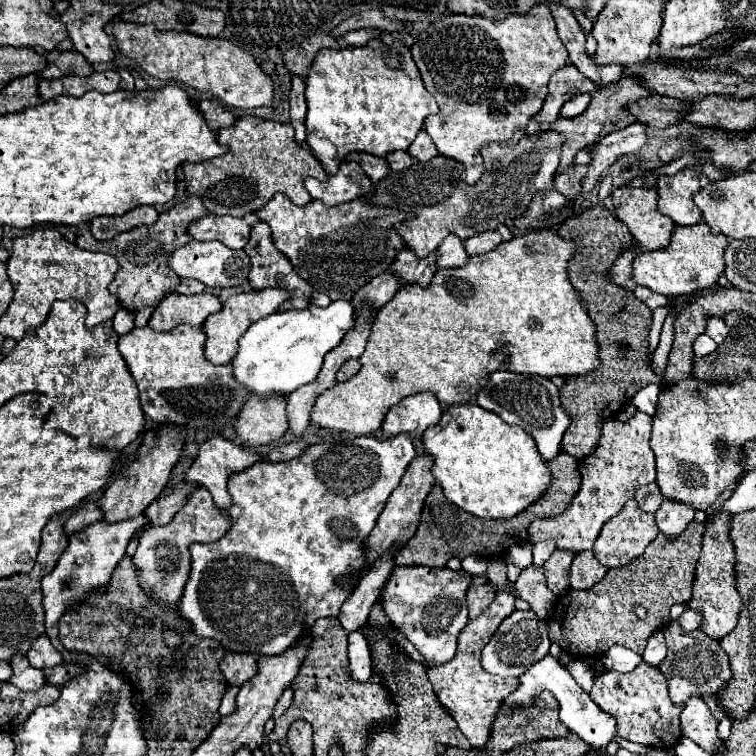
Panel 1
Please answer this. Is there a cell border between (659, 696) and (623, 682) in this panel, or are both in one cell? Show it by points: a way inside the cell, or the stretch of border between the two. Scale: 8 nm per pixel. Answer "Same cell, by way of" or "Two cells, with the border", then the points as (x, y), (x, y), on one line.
Same cell, by way of (652, 691), (639, 677), (625, 680)

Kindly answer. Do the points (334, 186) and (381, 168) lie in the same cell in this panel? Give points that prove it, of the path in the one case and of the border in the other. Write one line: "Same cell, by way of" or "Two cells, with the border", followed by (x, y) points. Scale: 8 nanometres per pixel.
Two cells, with the border (346, 160), (357, 162), (374, 184)

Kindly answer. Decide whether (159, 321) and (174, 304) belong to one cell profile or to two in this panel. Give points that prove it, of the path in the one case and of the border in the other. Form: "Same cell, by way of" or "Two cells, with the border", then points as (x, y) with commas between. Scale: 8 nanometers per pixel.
Same cell, by way of (162, 326)

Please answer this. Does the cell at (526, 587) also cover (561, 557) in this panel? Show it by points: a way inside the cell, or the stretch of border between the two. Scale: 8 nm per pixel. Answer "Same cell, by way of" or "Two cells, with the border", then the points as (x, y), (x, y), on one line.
Two cells, with the border (544, 566), (544, 574), (546, 577), (547, 587), (555, 595), (558, 596)

